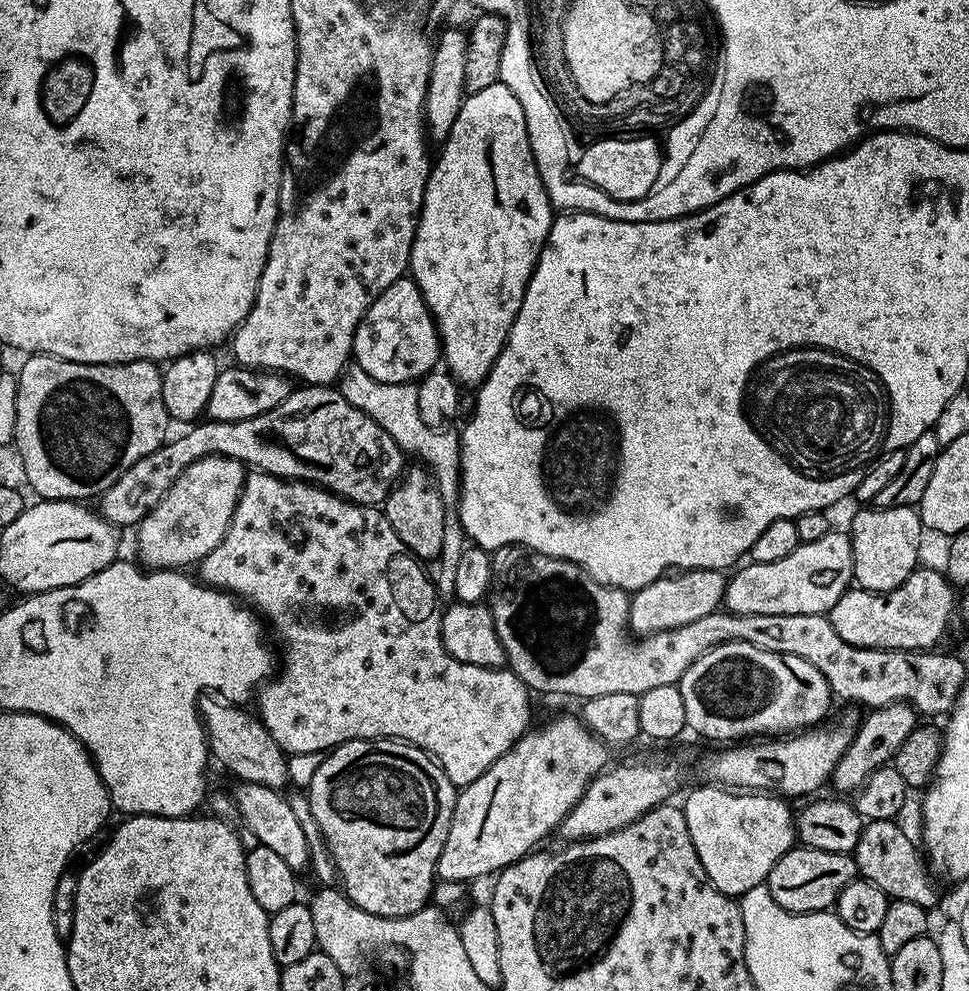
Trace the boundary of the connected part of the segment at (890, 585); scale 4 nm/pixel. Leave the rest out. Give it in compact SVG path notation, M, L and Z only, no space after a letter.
M864 506L852 520L852 574L855 583L868 592L889 592L908 583L920 556L922 525L915 507L873 508Z

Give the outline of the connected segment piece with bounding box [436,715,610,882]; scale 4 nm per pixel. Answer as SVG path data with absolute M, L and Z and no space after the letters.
M579 715L560 716L550 721L545 728L532 731L525 731L517 739L516 745L502 754L502 758L493 760L486 774L459 789L450 818L450 830L446 834L446 842L436 867L436 875L440 880L470 882L479 876L491 877L529 855L537 846L543 845L540 843L551 832L555 833L559 829L568 811L588 789L588 784L609 767L609 745L598 739Z

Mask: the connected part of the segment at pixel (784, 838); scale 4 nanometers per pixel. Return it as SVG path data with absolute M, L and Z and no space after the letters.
M723 786L696 788L682 801L686 830L690 830L690 842L698 850L698 862L706 870L708 881L722 894L739 898L746 890L765 883L774 870L778 858L786 854L797 843L794 812L788 809L789 801L775 794L761 794L751 790L729 790Z

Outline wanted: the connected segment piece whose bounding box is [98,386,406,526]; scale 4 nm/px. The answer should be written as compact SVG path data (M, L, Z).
M300 386L278 406L274 406L274 410L258 414L258 418L246 418L242 422L218 422L204 418L189 428L192 428L189 432L184 432L181 436L173 435L158 450L134 462L134 466L130 466L130 470L126 470L126 474L122 474L122 478L118 478L114 486L110 486L110 490L102 493L98 498L98 511L104 519L117 526L139 525L146 514L150 514L150 510L154 510L158 502L162 502L182 470L207 456L234 458L257 472L268 472L271 476L280 476L284 480L303 480L305 484L317 485L344 500L353 500L356 504L365 506L383 505L389 492L396 487L406 471L405 453L400 451L394 438L390 438L390 434L386 434L386 430L382 430L382 426L378 426L374 418L350 406L350 402L346 402L336 386Z

